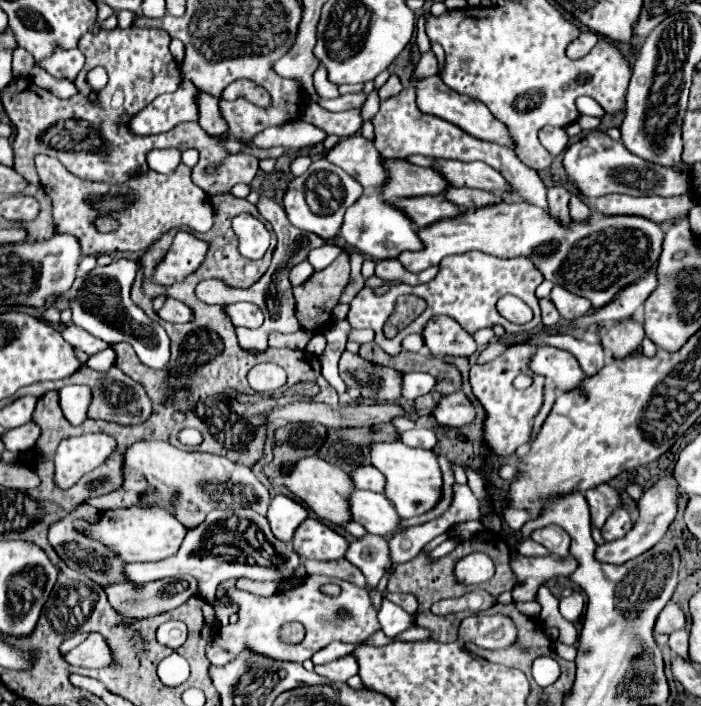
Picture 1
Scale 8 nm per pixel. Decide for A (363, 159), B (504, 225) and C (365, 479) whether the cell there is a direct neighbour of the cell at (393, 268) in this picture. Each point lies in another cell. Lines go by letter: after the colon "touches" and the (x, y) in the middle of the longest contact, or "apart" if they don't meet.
A: apart
B: touches (414, 271)
C: apart

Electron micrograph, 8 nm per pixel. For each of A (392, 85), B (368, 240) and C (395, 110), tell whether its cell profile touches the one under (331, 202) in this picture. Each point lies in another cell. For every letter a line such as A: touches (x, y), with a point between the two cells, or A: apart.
A: apart
B: touches (346, 212)
C: apart

